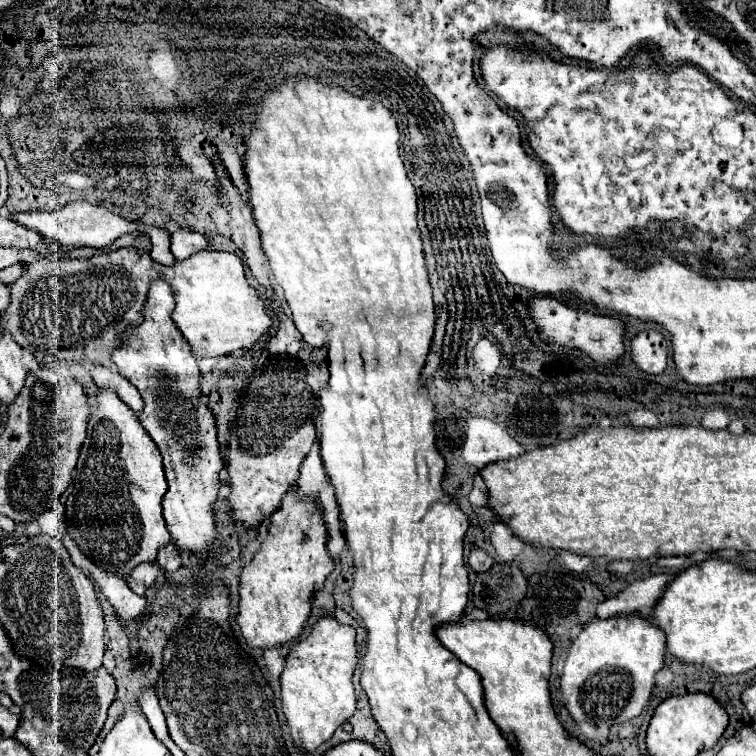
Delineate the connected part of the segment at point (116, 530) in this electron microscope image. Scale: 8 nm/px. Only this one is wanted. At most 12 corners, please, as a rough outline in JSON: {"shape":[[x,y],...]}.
{"shape":[[112,388],[66,502],[70,538],[128,578],[172,542],[162,456]]}

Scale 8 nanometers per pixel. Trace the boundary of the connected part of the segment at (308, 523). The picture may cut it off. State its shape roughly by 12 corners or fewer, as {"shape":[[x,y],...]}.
{"shape":[[286,492],[240,574],[252,648],[300,636],[334,570],[318,504]]}

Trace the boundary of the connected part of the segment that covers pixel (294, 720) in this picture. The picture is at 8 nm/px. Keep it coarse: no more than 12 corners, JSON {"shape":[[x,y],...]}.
{"shape":[[322,616],[280,676],[294,744],[314,752],[356,710],[352,626]]}

